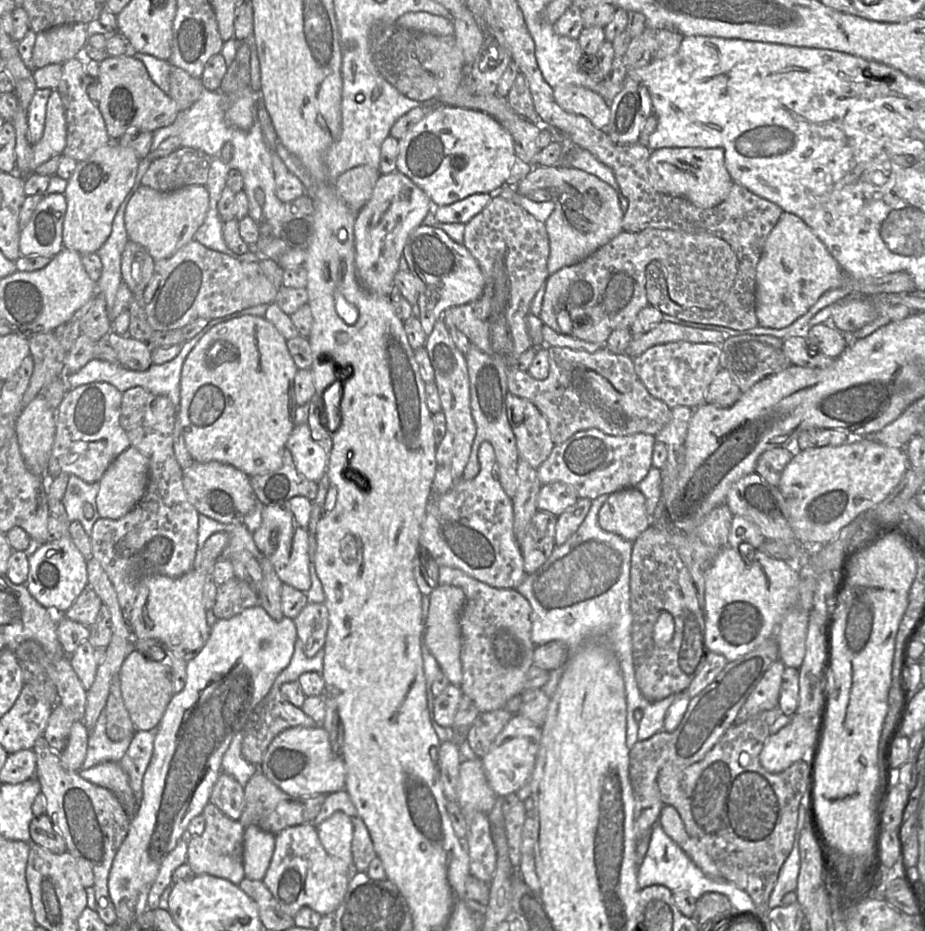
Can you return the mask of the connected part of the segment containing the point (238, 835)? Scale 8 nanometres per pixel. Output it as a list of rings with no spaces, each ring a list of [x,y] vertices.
[[[209,802],[201,814],[205,819],[202,834],[188,837],[187,860],[195,875],[210,874],[238,885],[245,877],[243,869],[244,827],[236,820],[222,813],[216,805]]]

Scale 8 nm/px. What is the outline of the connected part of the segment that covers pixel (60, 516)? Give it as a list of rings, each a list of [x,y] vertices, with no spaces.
[[[48,498],[49,513],[58,519],[62,535],[52,542],[35,543],[28,552],[28,576],[25,586],[31,596],[43,607],[55,614],[63,614],[78,598],[88,584],[86,560],[75,546],[70,533],[71,521],[61,501]]]

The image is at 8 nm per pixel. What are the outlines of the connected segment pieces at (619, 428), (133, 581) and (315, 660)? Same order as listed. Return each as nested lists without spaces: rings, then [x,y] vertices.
[[[560,346],[549,347],[548,352],[549,374],[545,379],[538,380],[528,371],[509,368],[507,388],[508,392],[532,402],[545,416],[555,445],[563,443],[578,431],[592,428],[612,436],[627,436],[636,433],[655,435],[671,420],[670,407],[648,392],[634,369],[633,357],[630,355],[615,354],[607,348],[589,352]]]
[[[141,387],[131,388],[123,393],[120,424],[131,446],[148,459],[148,484],[142,499],[125,516],[119,519],[100,517],[93,525],[90,542],[92,557],[98,560],[111,581],[127,625],[136,593],[143,581],[155,575],[177,578],[194,568],[199,512],[187,499],[183,487],[182,469],[174,454],[173,431],[176,415],[177,409],[166,396],[154,395]]]
[[[297,638],[294,652],[289,665],[277,676],[272,688],[280,689],[287,682],[298,681],[300,675],[306,672],[322,674],[324,648],[320,649],[314,657],[308,658],[302,650],[302,642]]]

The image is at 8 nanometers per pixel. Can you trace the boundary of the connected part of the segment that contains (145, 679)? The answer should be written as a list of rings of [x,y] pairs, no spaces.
[[[133,650],[125,658],[119,673],[124,705],[136,731],[157,728],[171,701],[173,692],[172,668]]]

